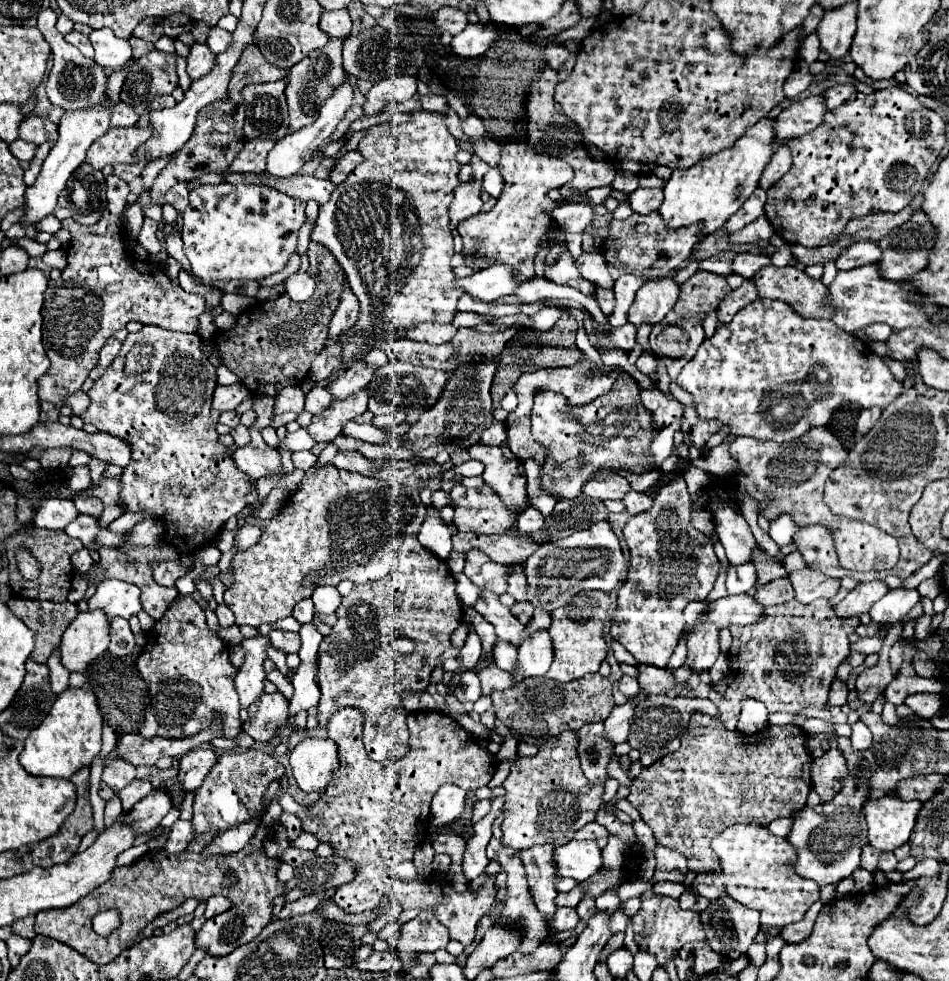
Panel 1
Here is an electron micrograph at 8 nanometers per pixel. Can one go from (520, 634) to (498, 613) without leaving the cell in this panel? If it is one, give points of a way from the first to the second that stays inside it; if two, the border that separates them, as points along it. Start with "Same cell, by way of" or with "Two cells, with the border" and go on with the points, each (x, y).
Same cell, by way of (507, 617)

